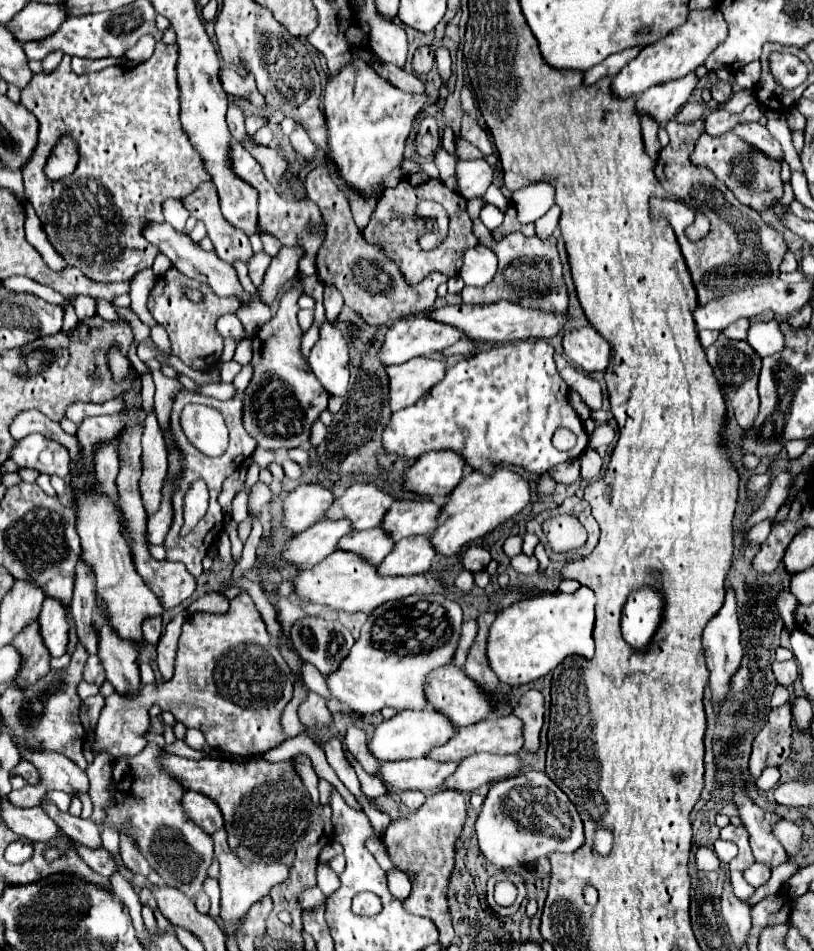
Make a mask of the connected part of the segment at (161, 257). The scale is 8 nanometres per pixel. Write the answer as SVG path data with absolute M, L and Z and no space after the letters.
M159 253L154 260L152 270L157 276L162 276L172 267L171 261L162 253Z

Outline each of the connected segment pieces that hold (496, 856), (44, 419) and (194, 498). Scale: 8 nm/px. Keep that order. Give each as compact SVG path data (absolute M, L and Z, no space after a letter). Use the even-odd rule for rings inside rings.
M508 778L508 782L496 782L496 786L490 786L490 792L488 792L484 804L482 804L482 810L480 810L478 820L476 820L476 834L478 834L478 846L480 846L482 854L486 856L486 860L492 862L500 870L508 870L508 868L514 868L514 866L526 866L526 864L534 862L536 858L544 858L544 856L548 856L552 852L558 852L558 850L564 852L564 854L576 852L585 841L583 823L568 796L564 794L564 801L566 801L570 817L573 821L570 828L570 836L568 840L556 840L552 836L544 836L540 832L532 832L530 828L520 830L516 826L516 822L502 810L504 796L512 788L518 788L518 786L520 786L520 780L516 780L516 778Z
M26 410L26 412L20 412L12 424L10 424L10 434L12 438L20 440L28 434L44 434L46 438L52 438L60 444L64 444L68 450L70 450L70 458L72 460L78 460L78 448L74 448L74 436L66 436L66 432L60 428L58 422L52 422L48 416L44 416L42 412L38 410Z
M194 482L190 486L184 498L184 524L182 528L188 528L186 534L196 526L196 522L206 514L209 503L209 491L204 482Z

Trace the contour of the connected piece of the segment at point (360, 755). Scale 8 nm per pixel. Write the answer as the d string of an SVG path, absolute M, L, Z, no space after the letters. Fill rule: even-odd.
M350 726L348 732L346 732L346 748L356 758L356 762L362 764L362 768L368 774L376 776L376 772L378 772L378 760L368 750L368 740L366 740L366 732L364 730L360 730L356 726Z

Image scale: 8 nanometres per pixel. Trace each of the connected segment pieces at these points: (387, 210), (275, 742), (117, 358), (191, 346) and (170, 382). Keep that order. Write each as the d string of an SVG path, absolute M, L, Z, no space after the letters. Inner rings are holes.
M410 174L406 178L400 180L400 184L396 188L384 190L382 198L378 202L376 212L372 214L368 226L364 228L364 238L376 246L380 246L384 250L384 254L388 254L388 258L396 260L396 264L400 266L402 274L408 278L408 282L416 284L420 282L420 278L428 276L430 272L438 270L444 276L452 278L458 274L458 264L460 264L460 252L464 248L468 248L468 236L470 236L470 220L468 214L464 210L464 198L458 196L458 192L448 190L438 178L430 178L426 174ZM422 200L434 200L440 202L450 218L450 232L448 238L430 252L420 250L420 246L414 246L414 222L412 222L412 212L414 206Z
M240 594L230 600L230 610L226 614L192 614L186 618L182 626L182 634L178 640L176 652L176 672L174 678L168 682L154 682L154 684L140 684L134 694L112 694L106 698L102 708L100 720L94 728L94 752L108 750L114 759L133 757L140 754L146 746L142 734L146 732L148 724L148 710L158 705L163 711L171 712L176 720L180 720L186 728L198 728L206 742L220 752L236 754L236 756L256 756L280 746L284 736L280 732L280 716L284 706L292 700L290 684L290 668L280 656L278 646L272 642L262 616L258 614L252 598L248 594Z
M112 350L112 352L108 354L108 358L110 358L110 370L112 370L114 380L122 380L122 378L126 378L126 376L128 376L130 362L128 362L118 350Z
M168 276L158 278L148 296L148 310L154 316L154 320L166 328L172 342L172 354L196 370L212 370L218 364L218 358L222 354L222 338L216 330L216 320L228 312L236 312L238 306L240 300L236 296L220 298L212 290L208 290L206 284L180 284L180 280ZM182 286L196 286L198 290L202 290L206 296L204 302L194 304L186 300L186 296L180 290Z
M152 359L147 362L152 378L154 378L154 384L156 384L156 396L154 396L154 410L156 410L156 418L158 418L158 424L160 424L160 430L162 430L162 436L168 436L170 430L170 414L172 414L172 402L174 402L174 394L180 392L180 390L186 390L178 380L174 378L166 378L162 372L160 372L161 364Z

